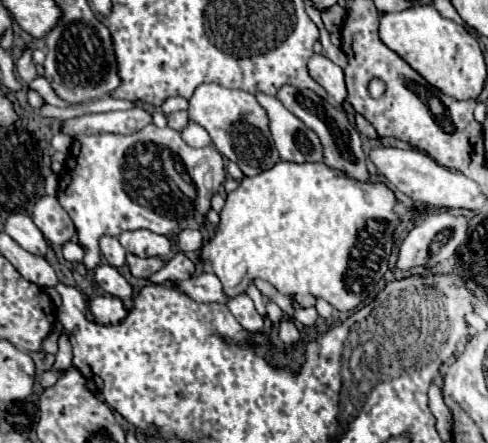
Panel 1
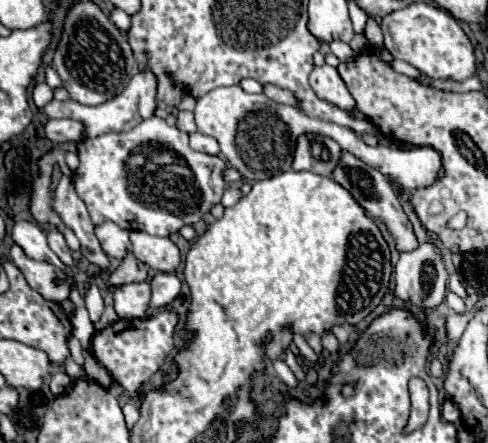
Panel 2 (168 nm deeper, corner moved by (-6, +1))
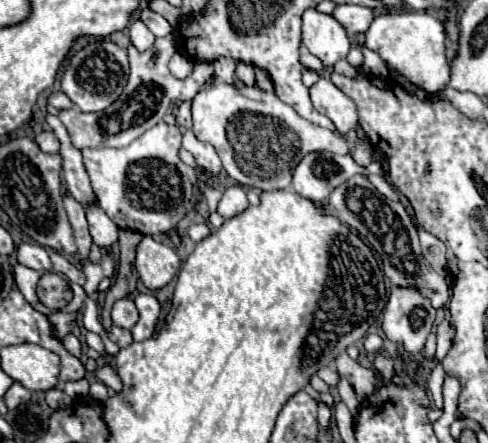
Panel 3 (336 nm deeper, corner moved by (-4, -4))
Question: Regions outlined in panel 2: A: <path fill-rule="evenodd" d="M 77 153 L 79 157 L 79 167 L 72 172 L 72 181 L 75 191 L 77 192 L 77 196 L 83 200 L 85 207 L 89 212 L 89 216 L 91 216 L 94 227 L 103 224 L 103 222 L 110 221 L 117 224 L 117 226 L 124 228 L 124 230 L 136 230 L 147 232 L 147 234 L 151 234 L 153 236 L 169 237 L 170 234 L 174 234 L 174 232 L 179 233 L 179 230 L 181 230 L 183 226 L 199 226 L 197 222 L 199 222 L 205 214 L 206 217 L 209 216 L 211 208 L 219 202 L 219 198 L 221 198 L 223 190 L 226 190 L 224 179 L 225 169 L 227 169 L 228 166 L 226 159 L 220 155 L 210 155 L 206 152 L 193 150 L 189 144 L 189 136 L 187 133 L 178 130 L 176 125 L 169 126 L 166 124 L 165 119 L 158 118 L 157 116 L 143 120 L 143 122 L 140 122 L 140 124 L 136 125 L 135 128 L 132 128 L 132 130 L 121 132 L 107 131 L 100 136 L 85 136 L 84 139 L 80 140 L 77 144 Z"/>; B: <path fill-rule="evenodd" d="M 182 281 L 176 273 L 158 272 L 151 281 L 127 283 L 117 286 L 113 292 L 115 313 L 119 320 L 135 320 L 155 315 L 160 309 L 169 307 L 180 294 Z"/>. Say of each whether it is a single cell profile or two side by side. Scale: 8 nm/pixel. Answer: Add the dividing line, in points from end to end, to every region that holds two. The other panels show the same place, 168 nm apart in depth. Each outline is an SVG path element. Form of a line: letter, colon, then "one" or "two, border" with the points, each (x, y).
A: one
B: two, border (150, 282), (151, 296), (146, 316)

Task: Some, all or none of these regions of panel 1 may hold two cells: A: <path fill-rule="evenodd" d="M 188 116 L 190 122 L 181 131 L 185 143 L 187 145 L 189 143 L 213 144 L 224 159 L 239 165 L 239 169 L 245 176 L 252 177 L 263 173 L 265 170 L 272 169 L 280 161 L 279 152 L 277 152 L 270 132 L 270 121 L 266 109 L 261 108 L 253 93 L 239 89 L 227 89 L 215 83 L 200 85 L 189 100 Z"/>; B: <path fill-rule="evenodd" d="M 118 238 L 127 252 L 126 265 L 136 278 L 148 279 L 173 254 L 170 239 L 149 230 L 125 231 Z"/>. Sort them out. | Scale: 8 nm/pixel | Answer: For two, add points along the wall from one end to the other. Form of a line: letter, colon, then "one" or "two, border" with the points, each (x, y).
A: two, border (190, 122), (200, 124), (205, 129), (212, 143)
B: two, border (127, 253), (131, 252), (141, 257), (159, 256), (165, 259)

